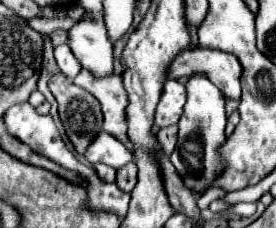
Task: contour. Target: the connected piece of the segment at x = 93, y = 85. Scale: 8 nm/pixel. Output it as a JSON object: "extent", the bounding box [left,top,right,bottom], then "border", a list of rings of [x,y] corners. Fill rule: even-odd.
{"extent":[73,69,133,153],"border":[[[83,69],[75,77],[73,83],[87,89],[101,103],[103,131],[117,137],[133,153],[133,143],[129,141],[129,135],[127,135],[127,105],[129,105],[129,99],[127,99],[125,87],[123,87],[123,77],[119,73],[113,73],[113,77],[95,79],[95,77],[89,77],[89,71]]]}

